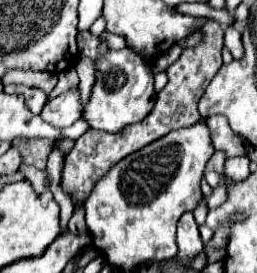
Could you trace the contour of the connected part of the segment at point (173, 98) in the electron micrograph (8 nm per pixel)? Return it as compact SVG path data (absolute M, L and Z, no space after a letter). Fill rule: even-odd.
M208 20L206 28L202 28L204 32L204 42L198 44L196 48L188 48L180 54L180 58L166 70L168 74L168 84L164 90L160 90L156 94L156 102L152 112L136 122L130 124L126 128L122 128L116 134L110 132L102 132L102 130L88 130L86 134L82 134L76 140L76 146L72 148L72 152L64 158L64 168L62 168L62 190L72 198L72 202L76 206L82 206L84 200L90 196L92 188L96 186L96 182L108 174L108 170L118 164L122 158L126 158L128 154L144 148L146 144L150 144L152 140L158 140L160 136L168 134L170 130L176 128L184 128L190 126L194 122L198 122L200 112L198 112L198 100L202 98L204 90L208 88L208 84L212 82L212 76L220 70L222 66L222 36L224 30L220 28L218 22Z

